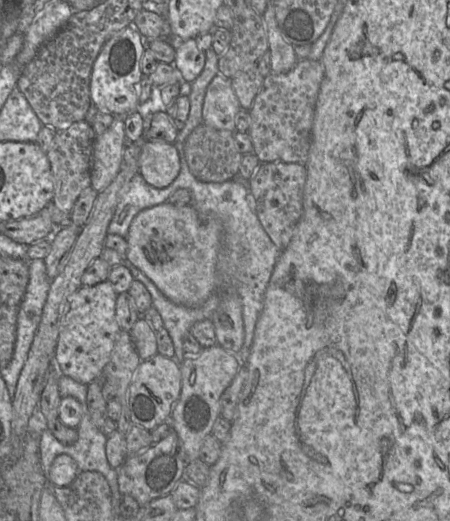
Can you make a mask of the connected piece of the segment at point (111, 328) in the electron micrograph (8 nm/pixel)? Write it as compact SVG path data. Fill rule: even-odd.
M107 280L93 286L82 286L71 298L65 314L55 350L55 359L63 375L88 385L103 374L122 331L116 318L117 293Z

